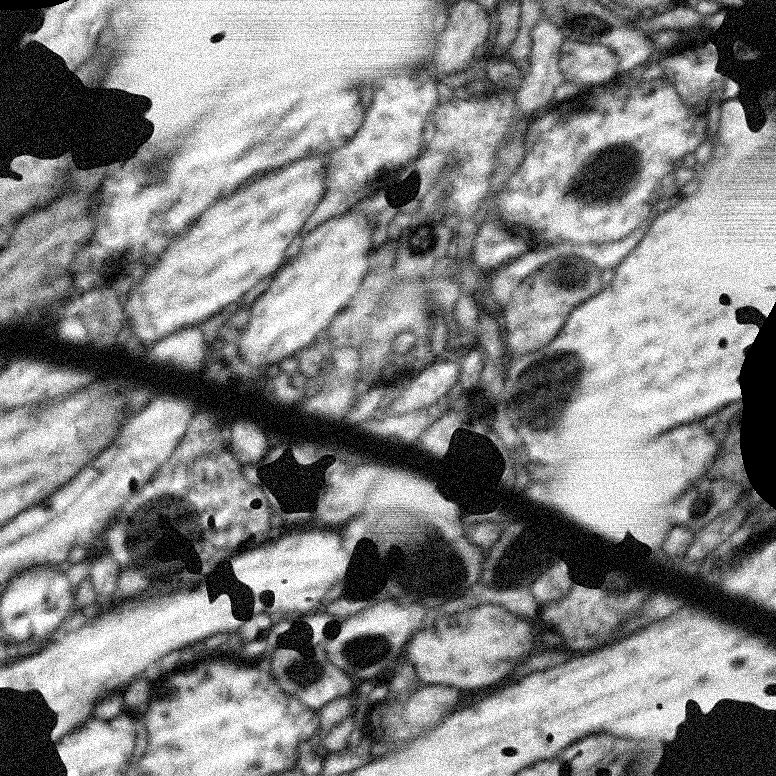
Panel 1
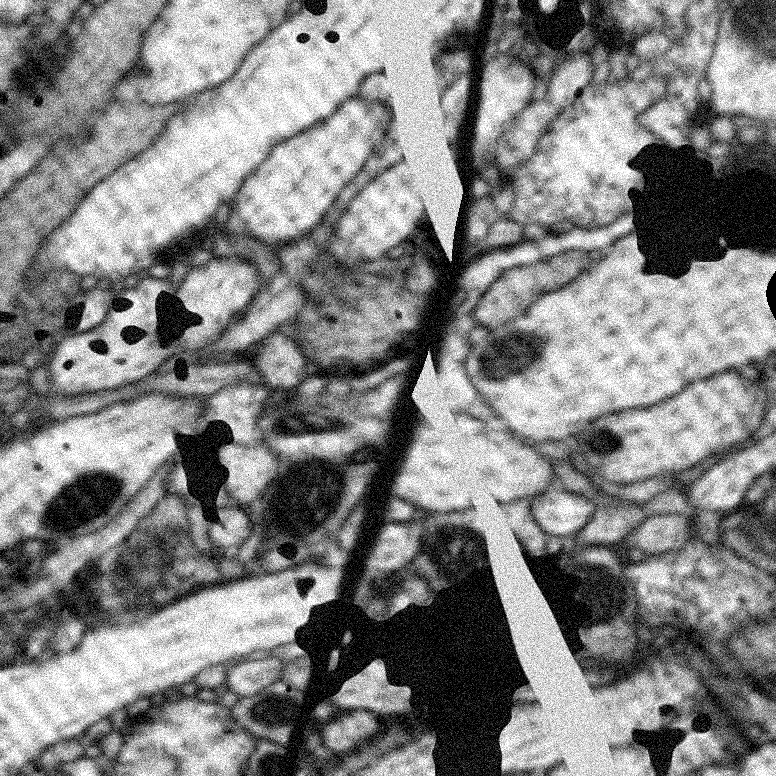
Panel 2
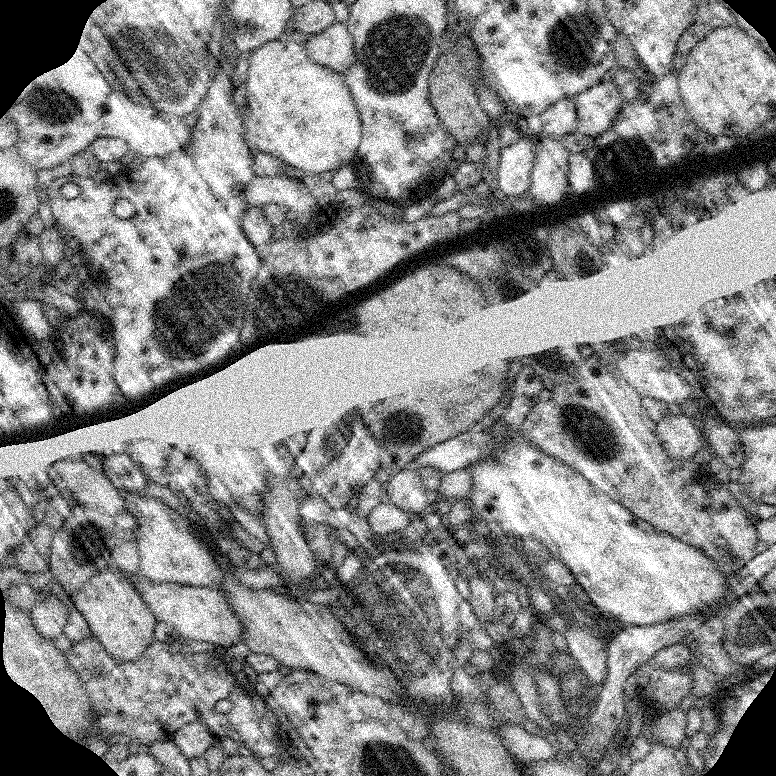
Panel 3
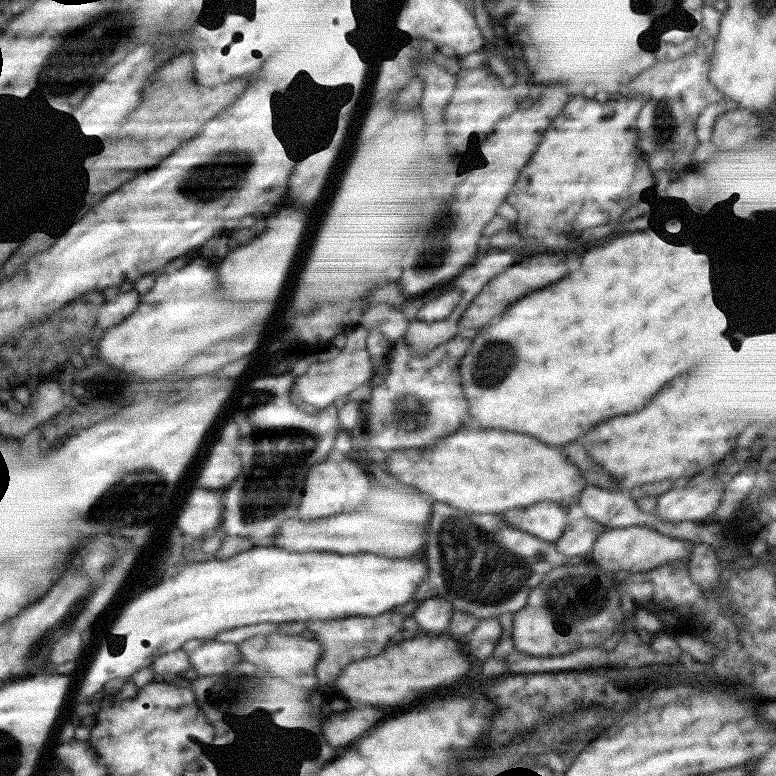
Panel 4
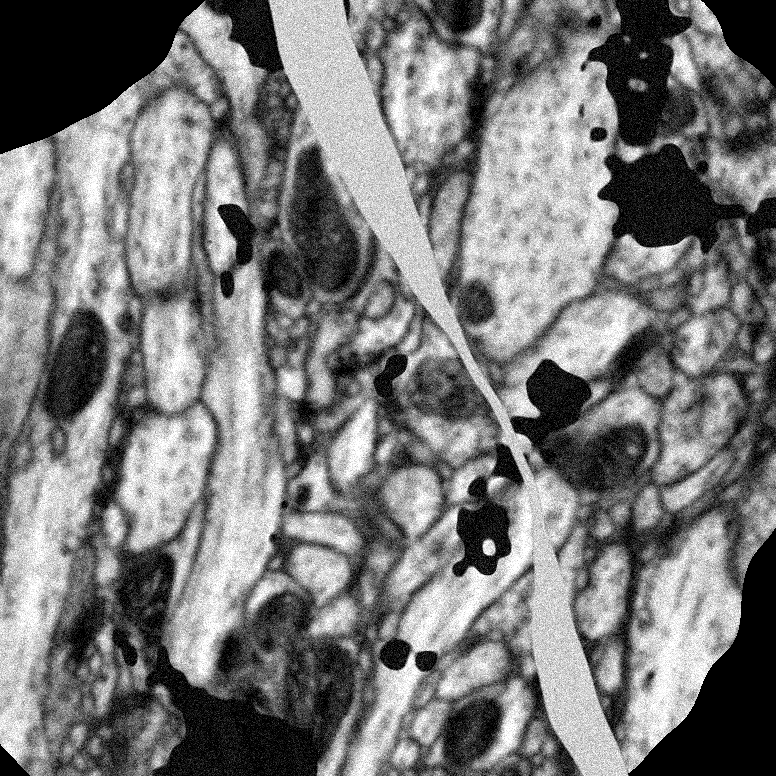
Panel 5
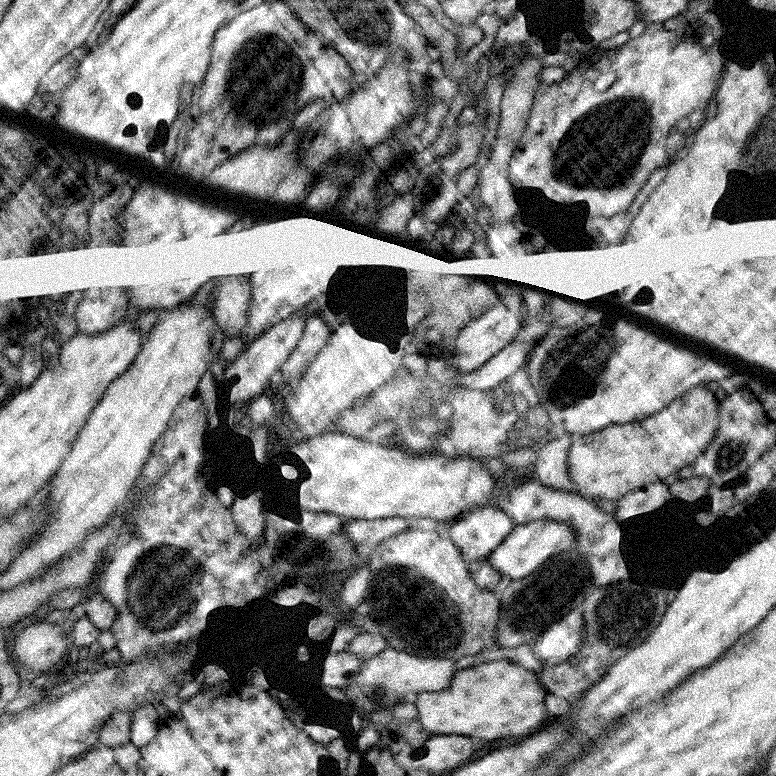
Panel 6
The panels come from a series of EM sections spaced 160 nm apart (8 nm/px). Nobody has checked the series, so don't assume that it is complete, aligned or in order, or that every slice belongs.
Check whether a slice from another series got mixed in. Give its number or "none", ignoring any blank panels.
3

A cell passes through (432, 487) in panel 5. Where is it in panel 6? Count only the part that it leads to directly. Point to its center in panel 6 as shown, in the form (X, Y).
(419, 594)

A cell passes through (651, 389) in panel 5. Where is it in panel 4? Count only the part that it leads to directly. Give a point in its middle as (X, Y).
(577, 538)

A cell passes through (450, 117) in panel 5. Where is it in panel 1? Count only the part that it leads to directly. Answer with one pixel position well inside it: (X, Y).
(592, 170)

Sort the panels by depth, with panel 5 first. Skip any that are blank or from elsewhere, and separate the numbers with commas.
5, 4, 2, 1, 6

